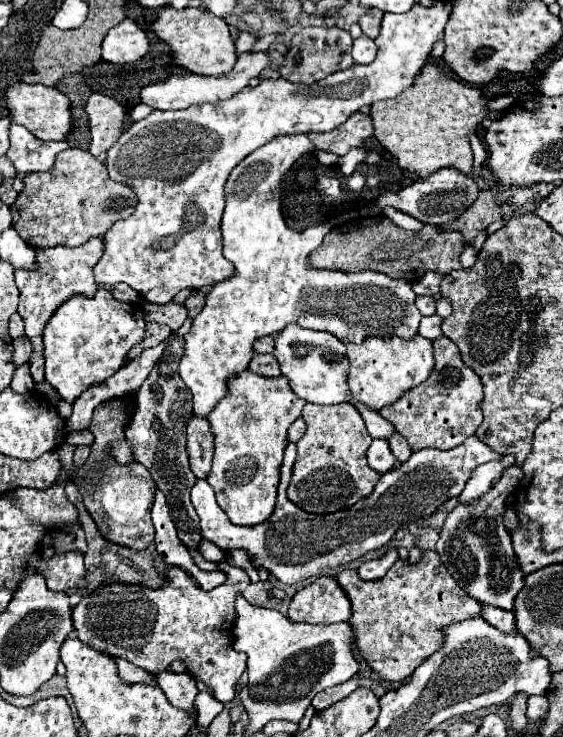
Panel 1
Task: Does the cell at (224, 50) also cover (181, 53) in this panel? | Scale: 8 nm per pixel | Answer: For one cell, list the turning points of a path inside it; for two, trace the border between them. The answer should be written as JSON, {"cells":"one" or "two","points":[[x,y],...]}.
{"cells":"one","points":[[194,40]]}

